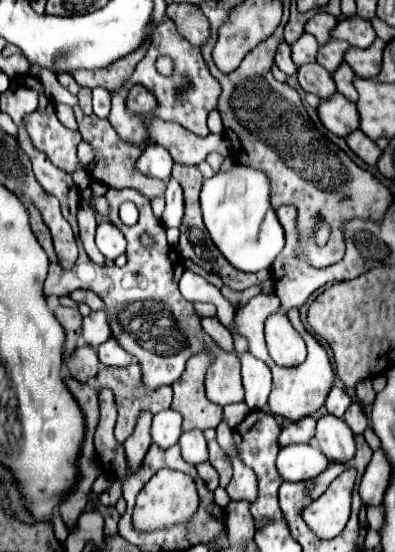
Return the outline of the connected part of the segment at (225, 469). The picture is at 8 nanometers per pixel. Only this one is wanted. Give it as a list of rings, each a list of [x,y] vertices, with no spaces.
[[[216,441],[208,443],[208,451],[210,451],[210,465],[220,473],[220,487],[226,487],[232,477],[230,457],[220,449],[220,445]]]

